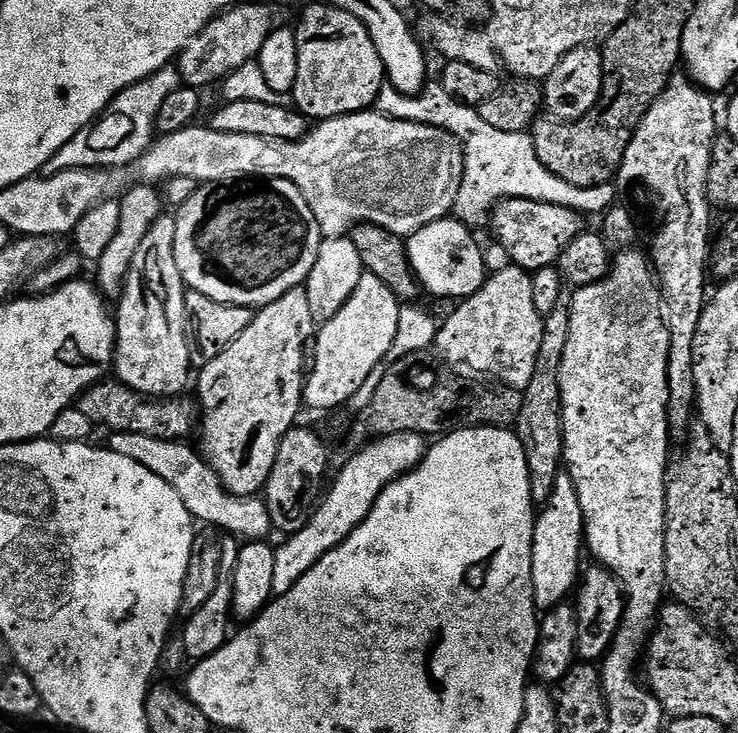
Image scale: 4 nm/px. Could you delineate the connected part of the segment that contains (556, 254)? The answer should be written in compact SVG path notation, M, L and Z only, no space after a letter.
M502 200L490 213L490 225L511 263L529 274L537 274L559 261L560 256L585 231L585 217L573 208L543 204L540 200Z

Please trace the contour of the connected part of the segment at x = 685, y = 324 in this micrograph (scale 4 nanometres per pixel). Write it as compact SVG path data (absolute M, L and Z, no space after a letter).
M684 74L673 75L669 85L653 100L648 112L641 118L626 154L621 158L620 169L624 172L624 180L614 180L615 184L628 184L628 180L648 180L656 192L660 192L660 200L664 200L664 212L668 212L668 220L662 226L655 226L648 249L648 256L660 286L661 303L664 306L664 320L670 334L670 354L668 355L668 426L673 437L680 436L694 420L696 407L696 379L694 378L694 338L697 336L698 322L708 296L704 284L708 279L712 233L710 226L710 206L708 195L708 171L712 165L712 150L718 140L716 132L716 108L712 105L713 97L705 89L690 82Z

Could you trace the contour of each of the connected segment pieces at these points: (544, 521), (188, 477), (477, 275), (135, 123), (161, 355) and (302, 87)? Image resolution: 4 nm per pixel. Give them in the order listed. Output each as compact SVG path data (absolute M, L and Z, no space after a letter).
M566 474L556 477L553 492L541 512L544 513L536 516L532 539L532 585L537 609L551 610L565 603L573 595L582 576L580 551L583 553L586 548L578 490L574 490L574 482Z
M112 432L109 437L106 447L112 452L126 454L126 458L134 458L134 462L146 466L146 470L158 474L158 478L162 478L162 482L166 482L166 486L170 486L178 494L178 498L182 498L182 506L190 510L193 521L211 526L221 533L228 532L224 534L232 538L241 536L239 539L244 542L264 540L267 532L273 531L270 510L263 499L259 495L235 496L227 492L207 460L193 445L192 449L188 442L150 438L146 434L133 432Z
M455 218L435 220L407 237L408 261L425 293L461 300L484 285L484 252L476 245L473 229Z
M171 63L142 82L120 91L94 123L75 135L48 160L43 171L52 175L72 168L118 170L134 164L153 143L155 122L162 102L181 86L177 65Z
M161 214L152 223L150 230L142 238L134 254L134 262L128 267L128 279L124 281L124 291L119 297L120 309L115 309L116 351L114 353L114 376L130 390L141 392L143 396L157 398L176 398L188 384L188 368L193 367L188 353L188 336L184 332L186 313L184 298L186 285L178 270L174 258L174 234L176 233L176 216Z
M324 2L324 4L312 4L300 16L300 21L295 21L294 31L297 44L297 74L290 80L290 93L292 96L292 103L299 111L303 112L305 116L311 118L313 121L319 122L322 120L333 120L339 116L349 116L355 112L363 112L371 109L376 103L378 94L386 86L386 69L382 58L380 57L381 49L376 48L373 33L370 31L369 25L363 19L359 20L359 15L356 12L347 12L343 7L336 8L331 2Z

